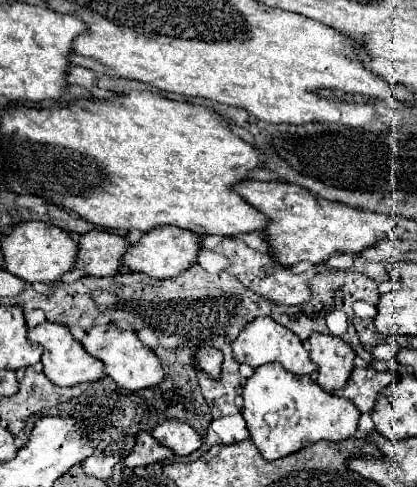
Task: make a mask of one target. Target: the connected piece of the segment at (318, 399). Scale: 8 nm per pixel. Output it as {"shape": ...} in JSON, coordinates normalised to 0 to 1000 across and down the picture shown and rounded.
{"shape":[[[633,747],[614,756],[609,772],[600,772],[580,797],[580,817],[580,854],[600,883],[600,899],[619,916],[624,932],[647,949],[767,903],[815,908],[844,899],[863,858],[863,846],[844,825],[777,805],[748,772],[695,768],[667,747]]]}

